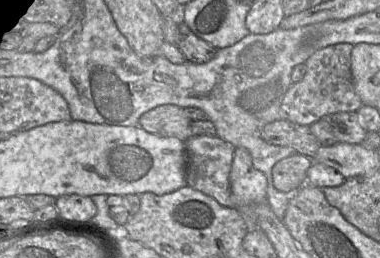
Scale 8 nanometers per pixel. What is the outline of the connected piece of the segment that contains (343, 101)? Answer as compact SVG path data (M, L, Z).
M338 43L312 54L307 61L303 79L293 83L282 99L284 119L301 125L311 125L323 116L335 112L355 112L363 103L353 85L351 55L354 45Z

